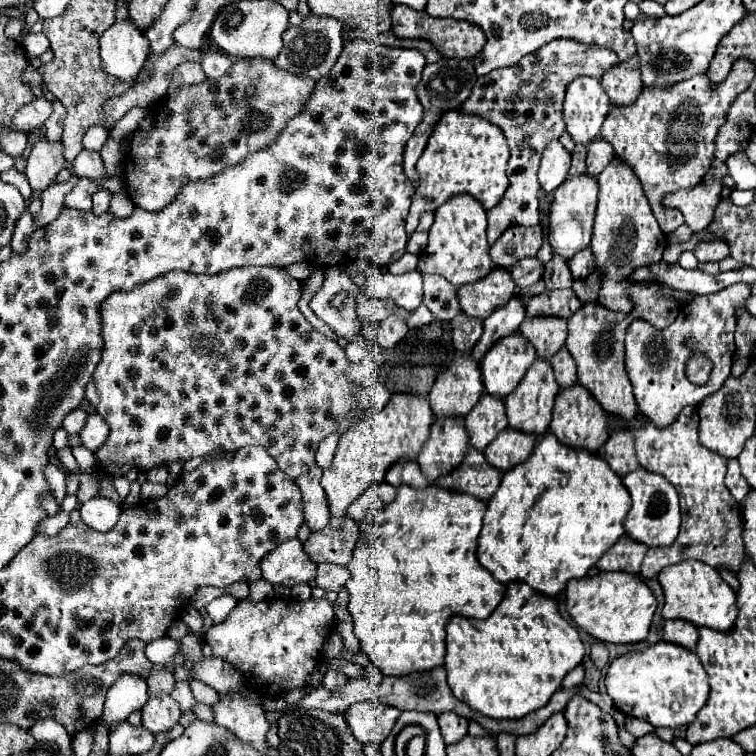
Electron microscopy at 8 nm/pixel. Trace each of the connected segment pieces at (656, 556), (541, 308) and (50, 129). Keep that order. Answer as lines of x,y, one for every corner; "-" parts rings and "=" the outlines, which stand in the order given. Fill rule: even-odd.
684,407
678,419
668,429
656,429
650,421
646,421
640,429
634,431
634,443
640,467
650,473
662,475
670,485
676,487
682,511
682,525
676,541
664,549
648,549
642,561
640,579
654,579
664,567
686,559
696,559
714,569
728,569
738,575
746,557
742,545
740,505
724,485
724,457
700,447
696,407
=
572,289
544,291
526,303
526,317
564,317
568,319
582,307
=
54,101
54,111
52,111
52,115
48,117
48,121
44,123
44,127
46,127
46,141
50,141
50,143
60,141
64,117
66,117
64,105
62,105
60,101

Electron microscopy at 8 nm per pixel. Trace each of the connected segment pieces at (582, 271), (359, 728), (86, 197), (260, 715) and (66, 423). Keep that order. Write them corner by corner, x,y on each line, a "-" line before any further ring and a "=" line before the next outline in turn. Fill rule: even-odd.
584,249
580,253
576,253
576,257
572,257
572,261
568,263
570,273
574,279
586,279
592,271
594,271
594,257
590,249
=
358,703
348,709
346,721
360,743
382,743
400,717
400,709
376,703
=
82,177
78,181
78,185
66,195
64,205
72,207
72,209
80,209
80,211
90,211
92,209
92,193
96,191
96,181
94,179
86,179
=
220,695
220,701
214,705
214,711
216,711
216,723
220,727
228,729
240,741
252,745
258,751
268,749
266,733
270,725
260,705
250,703
242,697
228,699
226,695
=
74,409
74,411
70,411
70,413
64,417
62,427
64,427
70,435
78,435
80,429
84,427
84,421
86,421
86,413
80,411
80,409

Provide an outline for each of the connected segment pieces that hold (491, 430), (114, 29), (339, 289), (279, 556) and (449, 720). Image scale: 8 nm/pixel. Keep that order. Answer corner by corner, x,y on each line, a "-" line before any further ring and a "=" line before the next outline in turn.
484,395
476,409
464,417
464,425
470,435
470,445
478,451
484,451
498,437
498,433
508,427
504,401
=
128,19
114,23
100,37
102,71
118,81
132,81
138,77
150,53
150,43
136,25
=
328,267
324,271
324,281
320,289
310,299
310,309
318,319
330,325
344,341
354,341
360,333
360,323
356,321
356,299
358,287
340,267
=
288,539
278,545
264,557
260,567
262,577
272,585
292,587
298,583
308,583
316,577
316,565
308,561
308,555
298,539
=
442,713
438,717
438,725
446,745
458,743
468,733
468,721
464,721
464,717
456,717
456,713

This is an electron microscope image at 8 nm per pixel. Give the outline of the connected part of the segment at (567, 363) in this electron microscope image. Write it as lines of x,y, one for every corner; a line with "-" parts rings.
562,349
560,353
556,353
552,359
552,369
554,369
554,377
556,383
560,385
560,389
568,389
572,385
576,385
576,365
568,353
568,349

